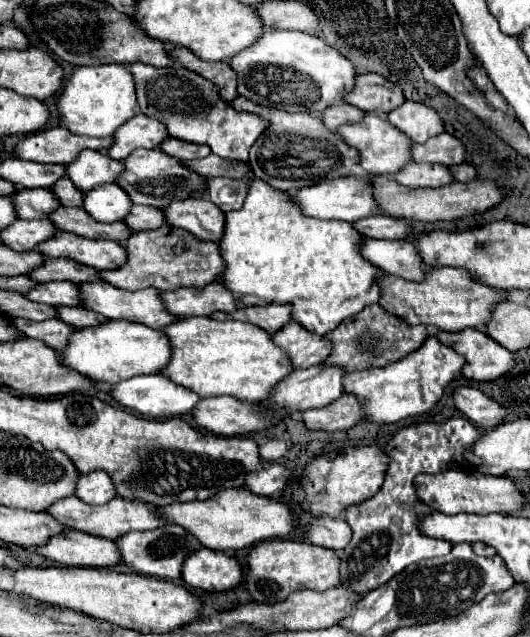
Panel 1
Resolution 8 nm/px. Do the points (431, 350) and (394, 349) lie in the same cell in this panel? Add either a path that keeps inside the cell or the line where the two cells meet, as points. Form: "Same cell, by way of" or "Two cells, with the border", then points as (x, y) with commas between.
Two cells, with the border (346, 373), (366, 370), (367, 368), (384, 368), (389, 364), (394, 364), (402, 360), (407, 354), (418, 350), (430, 333)

